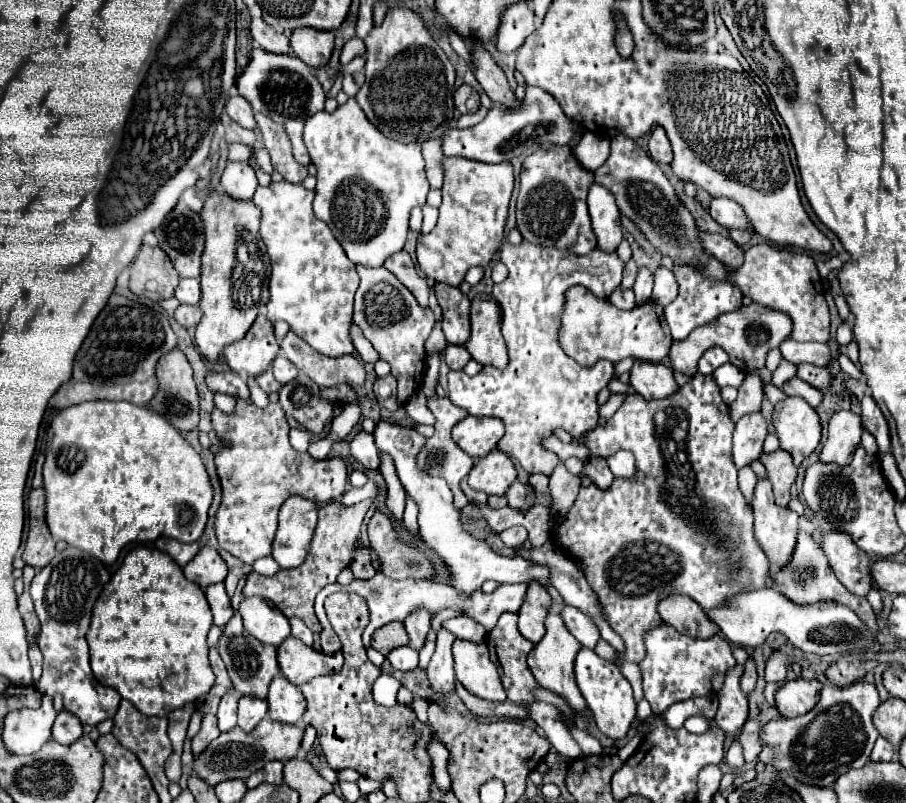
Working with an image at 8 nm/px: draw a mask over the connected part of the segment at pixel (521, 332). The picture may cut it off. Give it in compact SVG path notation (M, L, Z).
M527 240L519 246L503 244L501 262L509 268L509 276L505 282L493 286L493 298L501 306L509 366L505 370L485 366L475 376L449 372L449 400L473 416L495 416L503 420L505 436L499 440L497 448L513 456L529 474L541 472L549 476L561 460L543 446L543 440L553 436L557 428L569 434L585 434L595 428L599 420L597 394L607 388L613 378L609 360L601 360L593 368L581 368L561 350L559 330L565 292L571 286L585 286L595 296L609 298L609 292L621 284L623 262L615 252L605 254L593 250L591 254L577 256L529 244Z

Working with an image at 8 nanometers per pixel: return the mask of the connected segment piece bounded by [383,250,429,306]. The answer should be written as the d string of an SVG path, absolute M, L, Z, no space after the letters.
M405 250L389 256L383 266L385 266L387 270L391 270L391 272L399 278L399 282L405 284L405 286L413 292L413 296L417 298L417 302L419 302L421 306L427 306L427 298L429 298L427 282L425 282L423 278L419 278L419 274L417 274L417 270L415 270L415 264L413 264L411 256L409 256Z

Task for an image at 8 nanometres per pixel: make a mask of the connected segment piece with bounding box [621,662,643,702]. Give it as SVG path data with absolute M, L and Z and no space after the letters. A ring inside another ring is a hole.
M623 662L621 664L621 674L629 680L629 684L633 686L633 692L635 692L635 700L639 702L643 698L643 688L641 688L641 670L637 664L631 664L631 662Z

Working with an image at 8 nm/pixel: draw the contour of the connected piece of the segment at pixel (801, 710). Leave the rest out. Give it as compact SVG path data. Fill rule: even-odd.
M805 678L789 680L775 694L777 710L781 712L783 718L795 718L807 714L819 702L821 688L823 684L819 680L805 680Z

